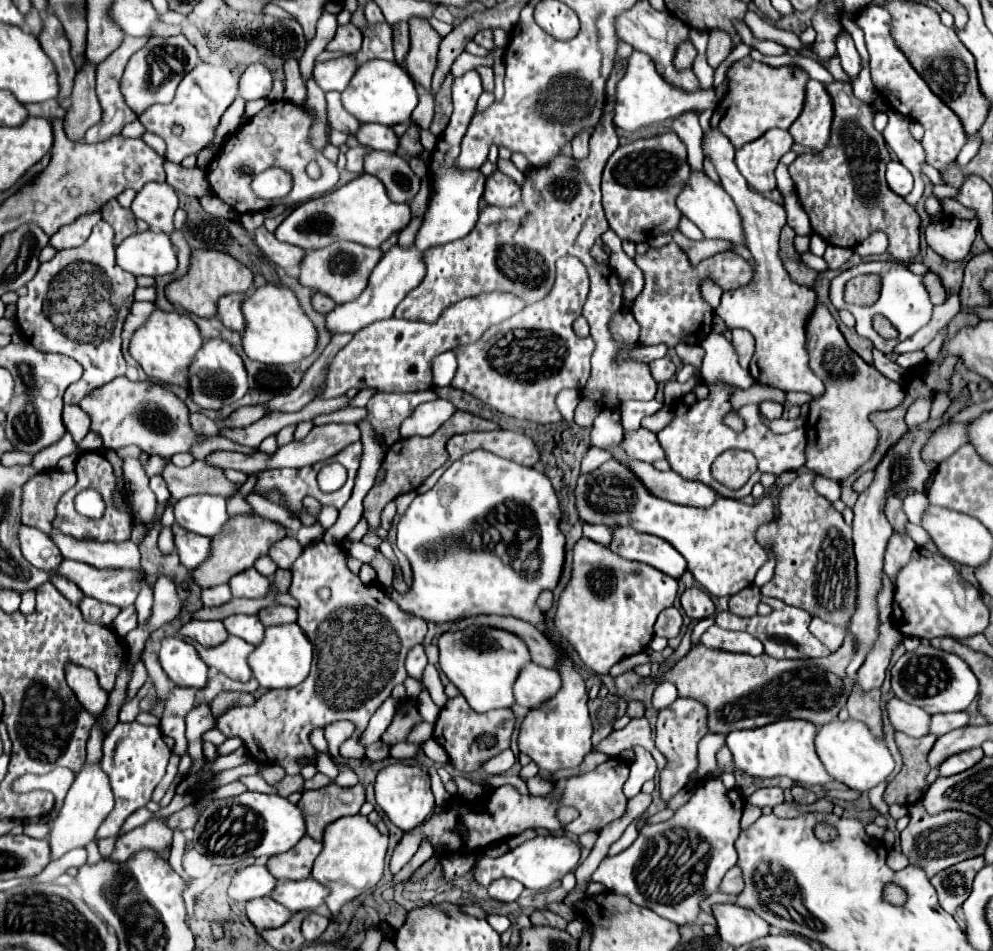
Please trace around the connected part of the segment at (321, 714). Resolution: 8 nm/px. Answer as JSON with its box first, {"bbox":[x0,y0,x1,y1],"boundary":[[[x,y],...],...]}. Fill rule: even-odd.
{"bbox":[218,540,426,775],"boundary":[[[320,540],[320,542],[314,542],[314,544],[306,546],[306,548],[302,550],[302,554],[298,556],[298,560],[296,560],[296,562],[292,564],[292,568],[290,568],[290,570],[292,570],[290,594],[300,602],[300,606],[298,606],[298,626],[306,632],[308,640],[314,644],[314,662],[312,662],[310,676],[308,676],[300,686],[296,686],[296,688],[268,690],[264,696],[260,696],[260,698],[256,700],[254,706],[236,706],[236,708],[230,708],[230,710],[228,710],[226,714],[222,714],[220,720],[218,720],[218,728],[220,728],[228,738],[232,738],[232,736],[240,736],[240,738],[244,740],[248,752],[252,752],[252,756],[256,758],[256,760],[278,764],[285,769],[287,775],[300,774],[300,770],[304,765],[298,764],[297,761],[298,759],[305,757],[305,741],[310,741],[309,735],[314,728],[318,728],[318,726],[326,726],[326,724],[336,722],[336,720],[352,720],[352,722],[356,724],[356,732],[354,732],[354,736],[352,736],[350,740],[346,740],[346,742],[340,746],[340,756],[342,756],[342,758],[348,758],[348,760],[350,760],[350,758],[364,758],[364,756],[366,756],[366,748],[360,744],[360,736],[362,736],[362,732],[368,728],[368,722],[370,722],[372,714],[374,714],[374,712],[380,708],[380,704],[390,696],[392,688],[394,688],[396,684],[402,684],[402,682],[408,678],[406,668],[404,668],[404,660],[406,660],[408,652],[410,652],[416,644],[422,644],[422,640],[424,640],[424,636],[426,636],[426,622],[424,622],[424,620],[420,620],[418,616],[412,616],[412,614],[408,614],[408,612],[402,612],[400,606],[386,594],[386,590],[384,590],[384,586],[382,586],[380,582],[364,584],[364,582],[360,580],[358,574],[350,572],[350,568],[346,566],[346,558],[348,558],[348,552],[344,550],[342,544],[326,544],[326,542]],[[320,588],[330,588],[332,596],[330,596],[328,600],[322,600],[322,598],[318,596],[318,590],[320,590]]]}

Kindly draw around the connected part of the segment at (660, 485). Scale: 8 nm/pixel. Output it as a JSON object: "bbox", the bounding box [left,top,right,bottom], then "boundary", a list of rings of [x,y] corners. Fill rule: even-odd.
{"bbox":[622,458,718,508],"boundary":[[[622,458],[622,462],[628,464],[630,470],[644,482],[644,486],[658,498],[696,508],[710,508],[718,500],[716,490],[708,488],[706,484],[700,484],[698,480],[684,480],[672,470],[660,472],[652,464],[640,460]]]}

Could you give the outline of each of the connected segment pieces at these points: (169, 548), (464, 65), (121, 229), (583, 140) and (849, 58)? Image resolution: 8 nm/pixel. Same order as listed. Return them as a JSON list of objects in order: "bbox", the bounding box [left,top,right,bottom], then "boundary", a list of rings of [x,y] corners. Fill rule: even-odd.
[{"bbox":[158,527,175,555],"boundary":[[[171,527],[161,529],[158,546],[164,555],[170,554],[175,550],[174,536]]]},{"bbox":[452,52,494,76],"boundary":[[[462,52],[462,54],[456,58],[456,62],[452,64],[452,74],[454,74],[454,76],[462,76],[464,72],[472,70],[474,66],[487,66],[493,68],[494,59],[492,52],[486,57],[472,56],[472,54],[468,54],[468,52]]]},{"bbox":[102,198,138,244],"boundary":[[[116,198],[108,200],[108,204],[102,206],[102,218],[108,220],[112,224],[112,228],[116,230],[116,244],[120,244],[122,240],[126,240],[128,236],[138,232],[136,218],[132,216],[132,210],[120,206]]]},{"bbox":[572,132,588,160],"boundary":[[[582,132],[576,136],[576,140],[572,140],[572,150],[574,150],[574,158],[576,160],[586,160],[588,158],[588,132]]]},{"bbox":[836,28,860,80],"boundary":[[[844,28],[836,36],[836,46],[838,46],[838,56],[840,56],[844,72],[854,80],[858,76],[858,72],[860,72],[860,56],[858,56],[858,52],[854,48],[854,42],[852,42],[850,34]]]}]

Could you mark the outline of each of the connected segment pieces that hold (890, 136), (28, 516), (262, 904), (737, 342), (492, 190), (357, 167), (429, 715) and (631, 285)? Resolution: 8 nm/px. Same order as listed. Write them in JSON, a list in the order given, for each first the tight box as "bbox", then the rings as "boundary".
[{"bbox":[882,108,926,204],"boundary":[[[890,108],[888,110],[888,126],[886,126],[882,136],[884,136],[886,144],[894,150],[898,160],[912,172],[912,176],[914,176],[914,190],[906,198],[906,202],[916,204],[918,198],[922,198],[922,192],[924,192],[922,166],[926,164],[926,156],[924,156],[922,144],[912,138],[908,126],[910,126],[910,120],[906,116],[902,116],[900,112],[894,112]]]},{"bbox":[24,468,76,532],"boundary":[[[58,468],[50,472],[40,472],[24,488],[24,524],[34,526],[42,532],[52,530],[52,520],[56,516],[56,504],[66,490],[76,484],[74,472],[62,472]]]},{"bbox":[246,896,292,930],"boundary":[[[270,896],[246,902],[246,914],[250,922],[256,926],[256,930],[278,928],[278,926],[284,926],[292,918],[292,912],[288,912],[282,904],[278,904]]]},{"bbox":[730,328,754,368],"boundary":[[[734,328],[730,332],[732,332],[732,344],[734,344],[734,348],[736,348],[738,356],[740,356],[740,366],[748,368],[752,352],[754,352],[754,340],[752,340],[748,330]]]},{"bbox":[484,172,520,208],"boundary":[[[494,172],[492,176],[486,178],[486,190],[484,190],[484,200],[490,206],[500,206],[500,208],[510,208],[520,200],[520,186],[506,174]]]},{"bbox":[346,146,368,174],"boundary":[[[364,146],[350,148],[346,152],[346,170],[356,172],[356,174],[362,174],[362,160],[364,160],[364,154],[366,152],[368,152],[368,148],[364,148]]]},{"bbox":[418,688,440,724],"boundary":[[[422,688],[420,696],[418,696],[418,708],[420,708],[420,716],[422,716],[424,722],[430,722],[430,724],[436,722],[440,708],[432,702],[432,698],[430,698],[430,694],[428,694],[426,688]]]},{"bbox":[602,228,644,304],"boundary":[[[608,228],[602,234],[602,240],[610,248],[610,266],[612,266],[612,270],[626,282],[626,286],[624,286],[624,304],[628,304],[630,300],[634,300],[642,292],[644,274],[640,272],[636,262],[624,254],[624,250],[620,246],[620,238],[616,236],[616,232],[612,228]]]}]

